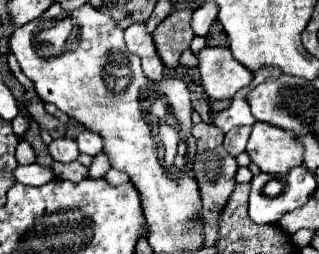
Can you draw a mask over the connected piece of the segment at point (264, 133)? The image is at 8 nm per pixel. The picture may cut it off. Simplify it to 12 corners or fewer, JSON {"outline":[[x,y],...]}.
{"outline":[[255,122],[247,154],[261,172],[303,164],[293,132]]}

